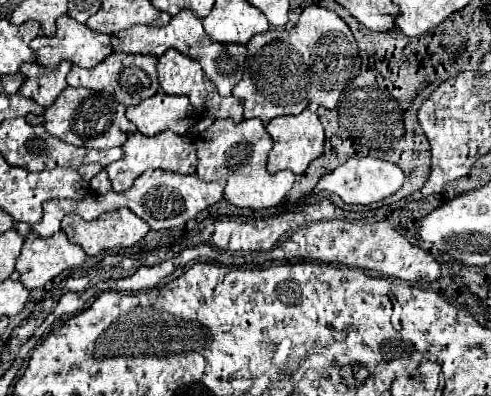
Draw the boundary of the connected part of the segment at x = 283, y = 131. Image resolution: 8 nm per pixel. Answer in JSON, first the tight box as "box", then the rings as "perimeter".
{"box":[267,109,325,175],"perimeter":[[[305,109],[299,115],[287,115],[287,117],[277,117],[277,119],[269,121],[267,131],[273,137],[273,149],[269,151],[269,161],[267,161],[269,173],[277,173],[283,169],[293,171],[295,175],[303,173],[309,167],[309,163],[323,153],[325,131],[323,131],[319,117],[309,109]]]}

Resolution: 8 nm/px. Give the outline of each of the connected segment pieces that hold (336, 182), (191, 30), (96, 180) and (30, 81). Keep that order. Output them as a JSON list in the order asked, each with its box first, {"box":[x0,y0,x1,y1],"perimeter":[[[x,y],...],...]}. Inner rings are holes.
[{"box":[317,157,405,205],"perimeter":[[[353,157],[353,159],[347,159],[335,171],[323,175],[317,183],[317,191],[335,193],[347,205],[371,205],[371,203],[383,201],[385,197],[397,193],[403,183],[405,183],[405,175],[395,163],[389,163],[383,159],[373,159],[373,157],[363,157],[363,159]]]},{"box":[111,9,247,95],"perimeter":[[[183,9],[179,15],[171,19],[169,25],[165,27],[149,27],[149,25],[137,25],[129,27],[125,31],[119,31],[117,35],[111,35],[111,45],[113,51],[121,53],[151,53],[151,55],[163,55],[167,49],[177,49],[179,53],[187,55],[189,59],[195,59],[201,63],[205,75],[213,81],[217,91],[221,95],[231,95],[233,87],[241,81],[241,67],[245,65],[245,55],[247,47],[245,45],[227,45],[227,43],[217,43],[209,39],[209,35],[203,29],[203,23],[199,17],[195,17],[189,9]]]},{"box":[91,171,111,193],"perimeter":[[[105,171],[97,173],[97,175],[91,179],[91,187],[93,187],[95,193],[109,193],[109,191],[111,191],[111,185],[109,185],[107,173],[105,173]]]},{"box":[19,61,73,107],"perimeter":[[[61,61],[61,65],[51,71],[37,63],[23,63],[21,73],[25,75],[25,83],[19,93],[37,101],[41,107],[49,107],[57,99],[57,95],[67,87],[65,77],[71,71],[71,65],[73,63],[69,61]]]}]

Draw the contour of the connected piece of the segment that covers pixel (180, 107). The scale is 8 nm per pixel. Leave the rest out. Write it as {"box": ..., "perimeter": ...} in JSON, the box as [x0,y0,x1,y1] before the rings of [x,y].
{"box":[127,91,199,135],"perimeter":[[[159,91],[139,105],[129,105],[127,119],[135,123],[137,131],[143,135],[155,135],[167,129],[177,135],[189,135],[193,123],[199,121],[199,115],[185,95],[173,97]]]}

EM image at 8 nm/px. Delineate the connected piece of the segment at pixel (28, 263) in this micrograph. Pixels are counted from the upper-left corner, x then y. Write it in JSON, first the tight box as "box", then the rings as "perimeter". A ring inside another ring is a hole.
{"box":[15,231,85,289],"perimeter":[[[57,231],[51,237],[39,237],[35,233],[29,233],[23,241],[23,249],[17,257],[15,269],[21,275],[21,283],[25,287],[37,289],[61,271],[79,267],[85,257],[85,251],[69,243],[63,231]]]}

